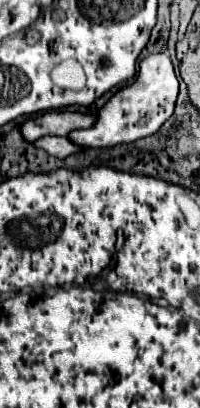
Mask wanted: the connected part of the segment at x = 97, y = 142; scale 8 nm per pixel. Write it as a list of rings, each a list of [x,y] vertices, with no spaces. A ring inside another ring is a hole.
[[[151,54],[141,60],[137,78],[115,92],[111,100],[97,112],[95,124],[85,130],[73,130],[67,138],[77,146],[87,148],[111,148],[125,142],[135,142],[157,134],[157,130],[173,116],[175,100],[179,94],[179,82],[173,72],[169,54]]]

